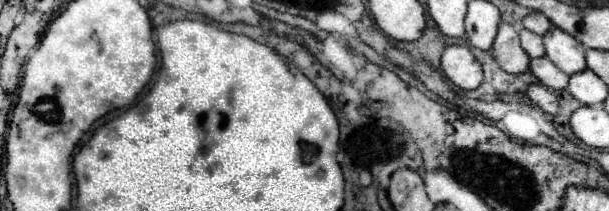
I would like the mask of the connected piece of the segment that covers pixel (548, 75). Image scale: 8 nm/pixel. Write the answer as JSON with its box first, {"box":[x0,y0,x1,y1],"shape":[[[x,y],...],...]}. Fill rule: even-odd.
{"box":[529,56,569,90],"shape":[[[541,56],[541,58],[533,58],[529,64],[529,72],[533,76],[539,78],[541,84],[549,86],[551,90],[565,90],[569,76],[565,72],[561,72],[549,58]]]}

